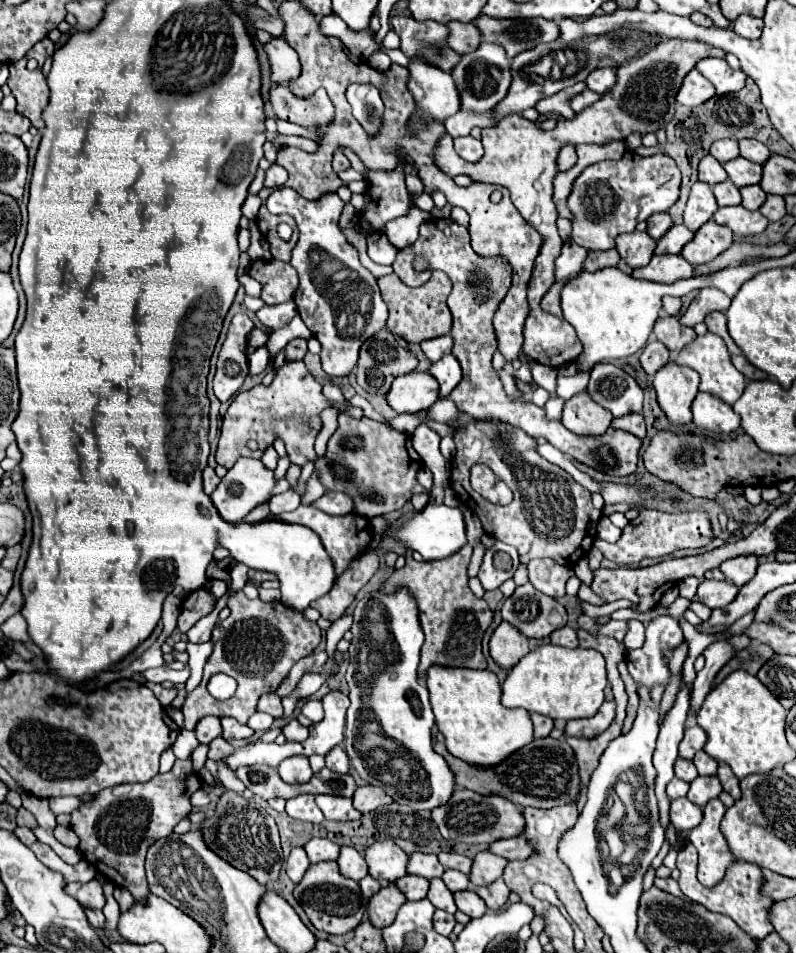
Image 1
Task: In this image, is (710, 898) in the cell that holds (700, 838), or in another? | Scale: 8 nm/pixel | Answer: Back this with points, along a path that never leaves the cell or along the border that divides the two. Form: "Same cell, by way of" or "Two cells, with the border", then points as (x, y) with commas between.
Two cells, with the border (686, 841), (692, 843), (698, 850), (697, 878), (704, 887), (714, 888), (717, 884), (720, 884), (725, 879), (726, 869), (735, 861)

